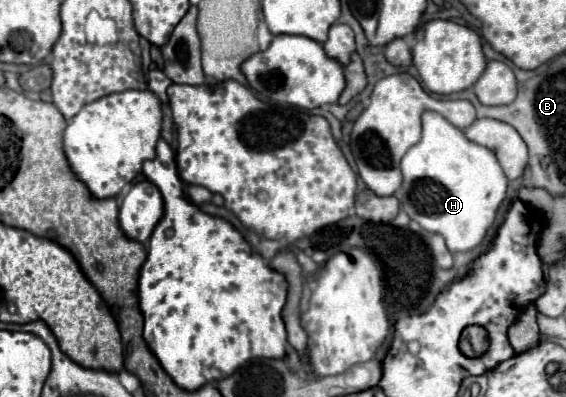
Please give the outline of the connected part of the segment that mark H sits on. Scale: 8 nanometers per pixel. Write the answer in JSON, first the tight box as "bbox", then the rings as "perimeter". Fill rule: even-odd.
{"bbox":[400,111,508,253],"perimeter":[[[426,111],[422,115],[422,139],[406,151],[400,169],[404,175],[402,209],[412,221],[442,235],[452,253],[480,245],[508,187],[508,179],[490,149],[468,141],[440,113]]]}

